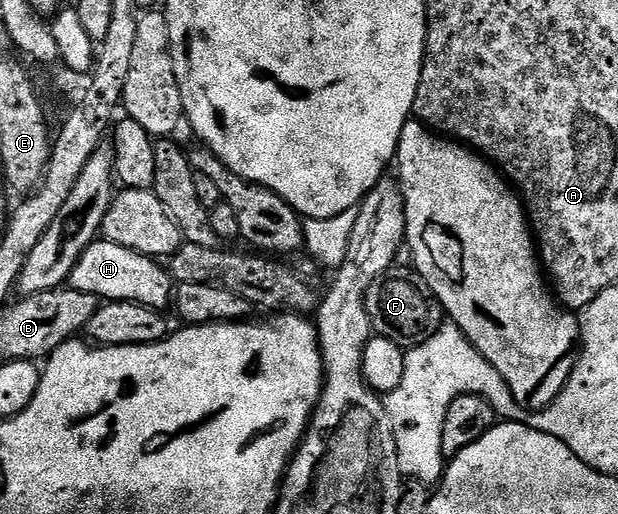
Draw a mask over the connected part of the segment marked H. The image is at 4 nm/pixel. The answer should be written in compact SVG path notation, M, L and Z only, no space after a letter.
M100 238L88 246L85 254L81 254L77 266L73 266L69 284L70 287L98 296L104 301L132 300L163 310L173 300L173 277L164 265L162 268L159 264L162 263L158 259L143 256L125 246L117 246L117 242Z

